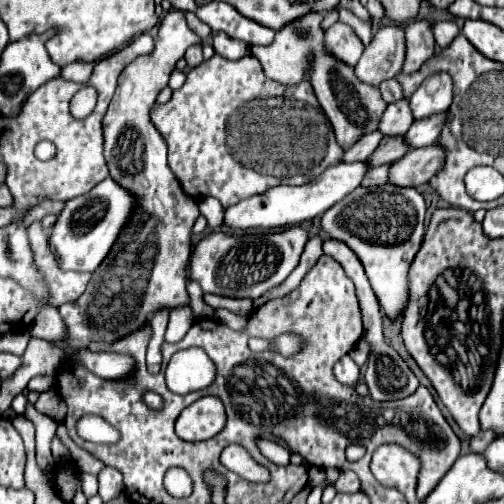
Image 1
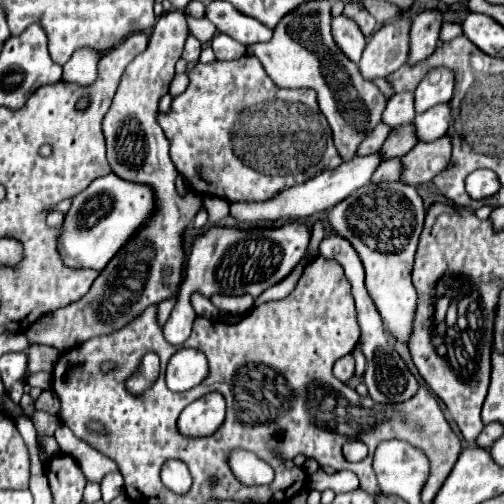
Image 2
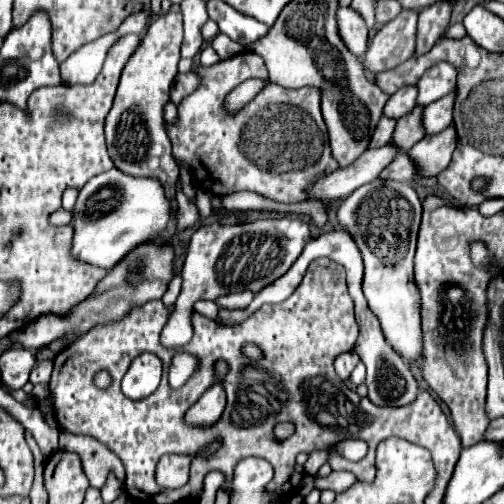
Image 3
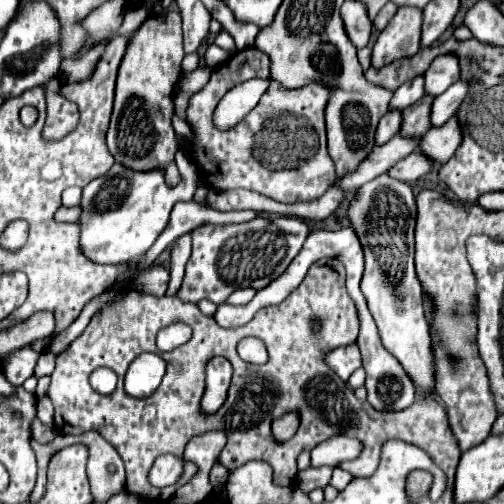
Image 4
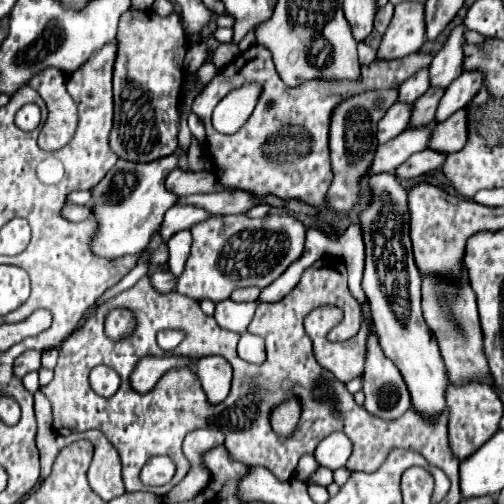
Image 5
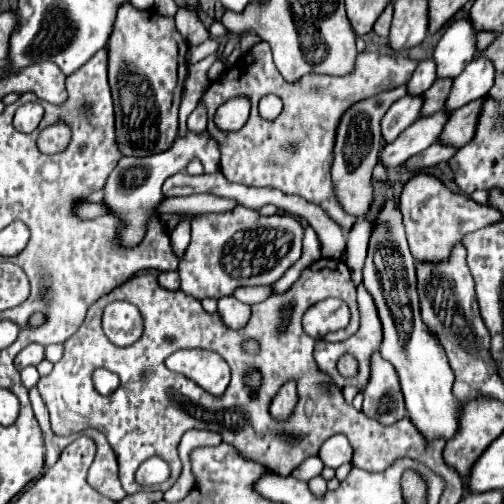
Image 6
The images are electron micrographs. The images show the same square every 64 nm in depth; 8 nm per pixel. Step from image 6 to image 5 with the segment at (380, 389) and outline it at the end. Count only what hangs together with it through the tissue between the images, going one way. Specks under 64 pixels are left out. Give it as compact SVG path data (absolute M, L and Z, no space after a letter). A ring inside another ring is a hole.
M376 336L368 338L364 394L364 408L382 420L396 420L410 408L410 396L402 374L392 360L382 354Z

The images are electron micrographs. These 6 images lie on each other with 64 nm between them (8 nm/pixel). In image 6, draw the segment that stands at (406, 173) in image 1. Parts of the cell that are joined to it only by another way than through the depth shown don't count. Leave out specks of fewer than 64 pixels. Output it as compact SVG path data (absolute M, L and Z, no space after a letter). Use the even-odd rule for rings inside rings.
M476 100L456 112L452 112L448 124L444 126L444 132L440 136L440 140L444 144L452 144L456 148L468 144L472 140L472 136L476 134L476 124L478 124L478 116L480 116L480 108L484 106L484 100Z

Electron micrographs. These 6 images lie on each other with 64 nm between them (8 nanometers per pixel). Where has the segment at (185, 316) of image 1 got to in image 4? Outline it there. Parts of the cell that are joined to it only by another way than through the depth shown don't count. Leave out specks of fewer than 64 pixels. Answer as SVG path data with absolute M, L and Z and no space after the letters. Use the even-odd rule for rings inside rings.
M258 216L242 224L198 226L192 232L192 256L186 264L184 282L176 296L194 304L204 298L214 304L224 304L238 288L262 290L284 274L288 264L302 250L306 236L308 226L296 216L270 216L268 220ZM176 323L162 328L158 332L158 348L162 352L170 352L178 346L182 346L184 342L188 342L192 336L191 328L184 323Z

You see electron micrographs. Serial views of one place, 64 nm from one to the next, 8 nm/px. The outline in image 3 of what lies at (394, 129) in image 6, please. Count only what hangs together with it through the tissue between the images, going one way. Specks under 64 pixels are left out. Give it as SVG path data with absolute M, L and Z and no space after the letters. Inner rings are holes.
M382 116L380 122L378 122L378 126L376 126L376 130L374 130L374 134L372 134L372 140L370 140L368 148L380 148L380 146L388 144L390 138L392 138L394 128L396 128L396 120Z

